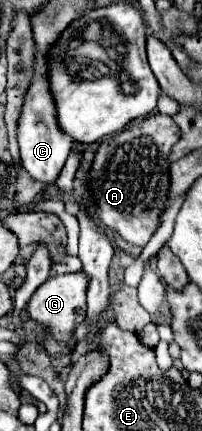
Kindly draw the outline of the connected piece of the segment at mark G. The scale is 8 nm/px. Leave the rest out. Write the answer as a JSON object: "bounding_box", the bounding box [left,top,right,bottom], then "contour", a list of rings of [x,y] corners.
{"bounding_box":[28,271,90,347],"contour":[[[86,271],[66,273],[66,275],[52,275],[32,295],[32,299],[28,303],[28,315],[32,319],[36,319],[38,323],[42,323],[42,327],[46,327],[54,335],[54,339],[58,343],[74,347],[76,341],[72,339],[72,331],[84,321],[84,315],[86,315],[84,307],[86,307],[88,283],[90,283],[90,277],[88,277]]]}

